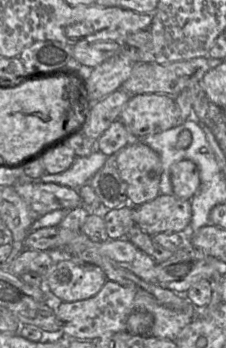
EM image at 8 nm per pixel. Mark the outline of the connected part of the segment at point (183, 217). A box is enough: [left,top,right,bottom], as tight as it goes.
[133,194,191,237]

